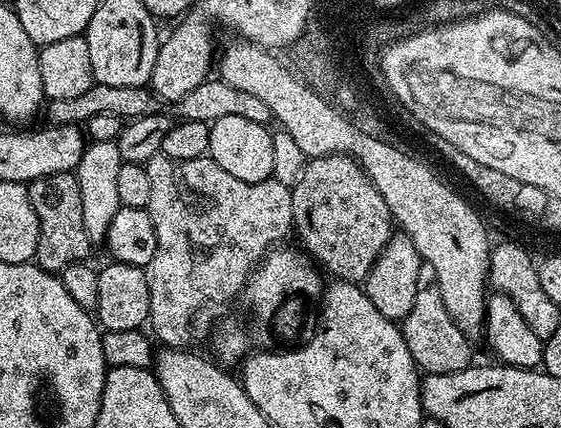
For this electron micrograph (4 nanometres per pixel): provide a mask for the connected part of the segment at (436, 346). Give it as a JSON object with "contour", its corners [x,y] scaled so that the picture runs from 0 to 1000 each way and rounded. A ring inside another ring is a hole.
{"contour":[[[756,614],[749,624],[742,661],[742,708],[734,708],[734,727],[727,727],[727,736],[717,743],[713,766],[720,783],[720,801],[727,801],[727,820],[734,820],[734,839],[754,874],[799,876],[838,860],[840,790],[824,778],[806,736],[799,736],[799,717],[791,717],[791,699],[784,699],[777,633],[768,619]]]}

